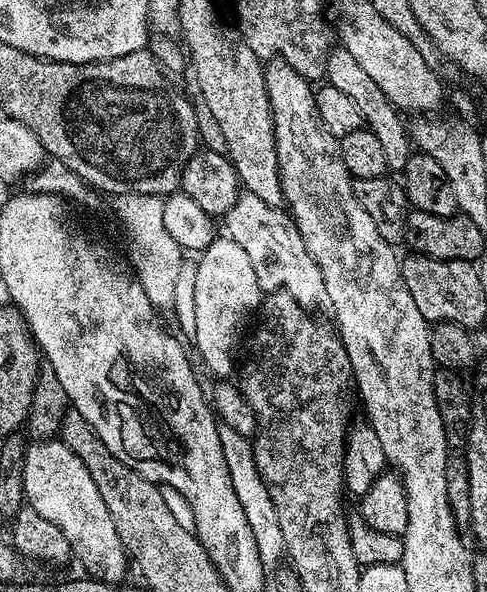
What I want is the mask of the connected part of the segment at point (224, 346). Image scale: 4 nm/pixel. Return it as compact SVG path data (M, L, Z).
M226 234L212 240L197 260L200 261L194 265L195 325L191 339L196 343L201 362L213 372L213 377L228 378L233 375L232 351L236 348L240 327L251 312L253 315L259 309L262 291L246 250Z

